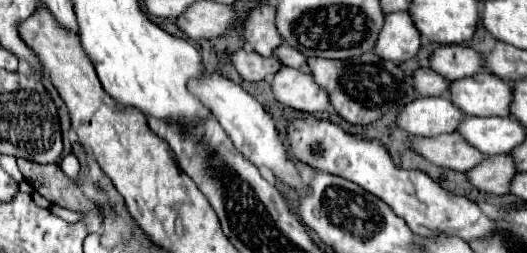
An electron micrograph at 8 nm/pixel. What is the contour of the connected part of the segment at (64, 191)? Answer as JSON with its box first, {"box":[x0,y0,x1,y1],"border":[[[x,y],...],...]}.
{"box":[17,160,103,232],"border":[[[17,160],[19,170],[23,172],[25,180],[33,186],[35,192],[45,196],[51,204],[57,204],[61,208],[69,208],[75,212],[85,212],[85,224],[89,232],[101,232],[103,216],[99,206],[89,200],[77,184],[73,184],[71,178],[67,178],[59,164],[37,164],[31,160]]]}

